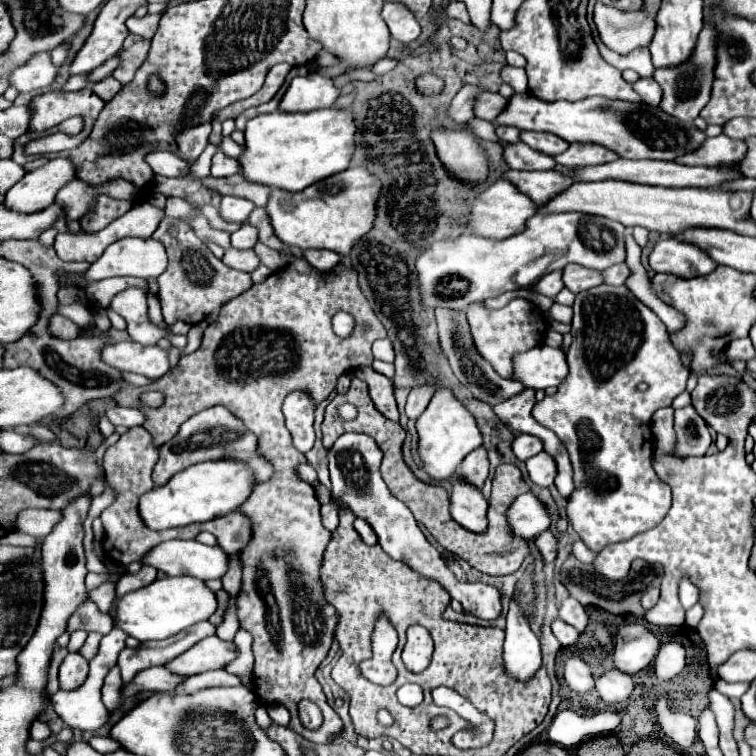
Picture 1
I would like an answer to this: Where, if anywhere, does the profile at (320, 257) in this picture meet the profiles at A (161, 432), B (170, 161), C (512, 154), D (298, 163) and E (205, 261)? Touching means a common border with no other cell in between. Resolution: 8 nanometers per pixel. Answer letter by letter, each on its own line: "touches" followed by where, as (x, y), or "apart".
A: touches (318, 270)
B: apart
C: apart
D: apart
E: apart

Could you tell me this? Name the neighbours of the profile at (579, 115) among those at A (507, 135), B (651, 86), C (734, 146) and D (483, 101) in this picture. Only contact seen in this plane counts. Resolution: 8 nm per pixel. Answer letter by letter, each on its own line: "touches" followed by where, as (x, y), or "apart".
A: touches (509, 126)
B: touches (649, 104)
C: touches (691, 150)
D: touches (500, 110)

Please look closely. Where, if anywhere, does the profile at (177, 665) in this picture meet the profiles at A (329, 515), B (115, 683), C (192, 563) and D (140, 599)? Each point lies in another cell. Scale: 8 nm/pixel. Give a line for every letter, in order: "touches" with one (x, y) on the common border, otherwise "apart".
A: apart
B: apart
C: apart
D: apart

